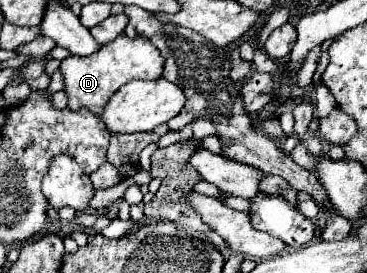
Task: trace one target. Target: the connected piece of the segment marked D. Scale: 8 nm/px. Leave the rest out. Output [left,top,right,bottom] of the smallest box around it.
[59,33,163,115]

